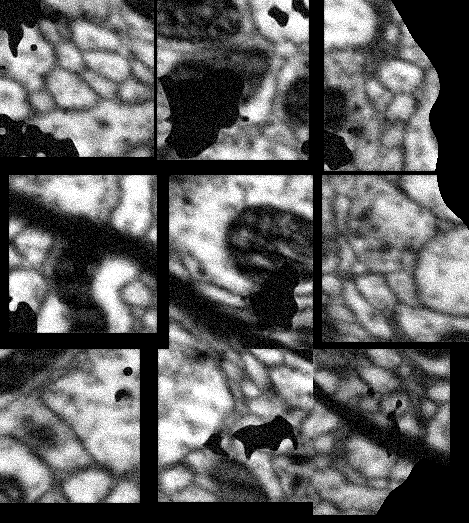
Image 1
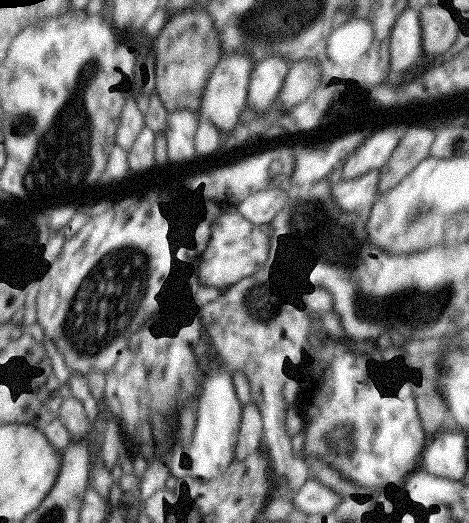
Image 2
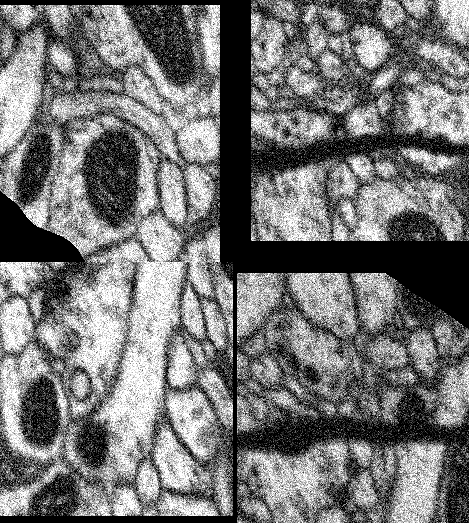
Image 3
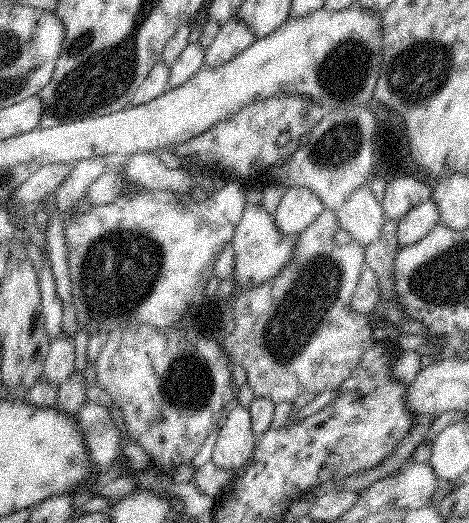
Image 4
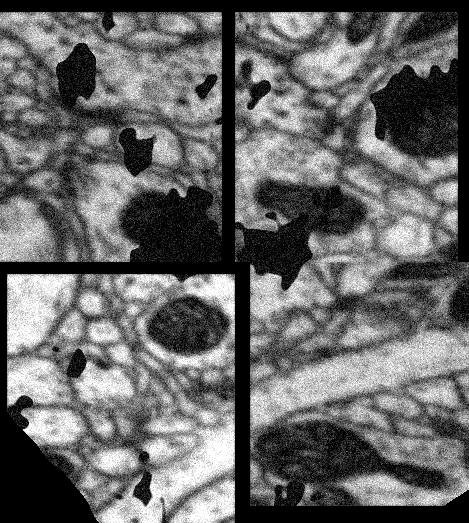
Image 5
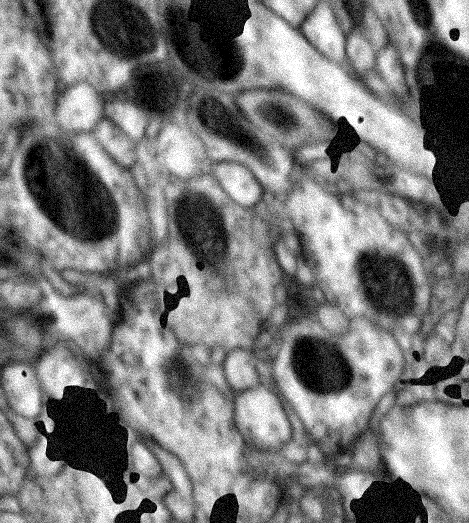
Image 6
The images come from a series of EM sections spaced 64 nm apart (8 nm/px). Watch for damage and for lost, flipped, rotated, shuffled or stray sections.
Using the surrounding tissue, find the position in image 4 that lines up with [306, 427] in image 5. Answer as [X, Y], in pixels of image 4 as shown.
[107, 103]

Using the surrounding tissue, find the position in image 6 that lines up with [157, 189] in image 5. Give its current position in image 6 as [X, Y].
[296, 383]

